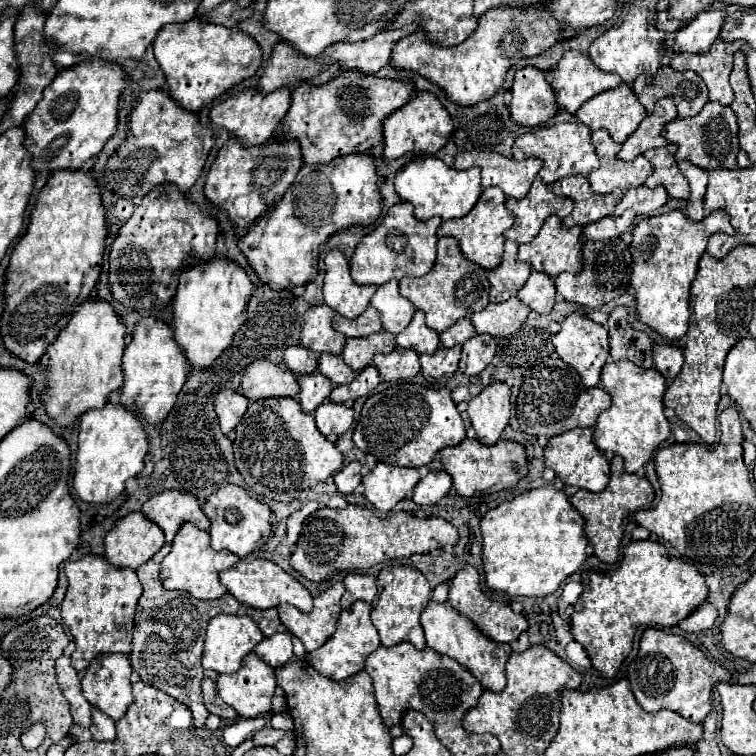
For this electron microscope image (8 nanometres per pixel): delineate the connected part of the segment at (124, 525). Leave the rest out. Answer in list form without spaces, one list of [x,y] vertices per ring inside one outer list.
[[[130,513],[106,535],[106,561],[114,567],[138,569],[164,545],[164,533],[142,513]]]

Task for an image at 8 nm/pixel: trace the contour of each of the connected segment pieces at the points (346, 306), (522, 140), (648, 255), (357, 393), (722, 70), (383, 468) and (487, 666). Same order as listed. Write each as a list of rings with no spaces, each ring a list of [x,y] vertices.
[[[332,249],[326,259],[326,277],[324,277],[324,301],[330,309],[346,319],[356,319],[370,303],[370,297],[376,293],[376,287],[356,287],[350,277],[350,267],[346,257]]]
[[[580,121],[556,123],[552,127],[540,127],[540,129],[534,129],[534,131],[528,131],[524,135],[520,135],[514,141],[512,157],[516,161],[528,159],[528,157],[542,159],[544,165],[540,169],[540,177],[548,185],[560,181],[560,179],[564,179],[568,175],[588,175],[590,171],[600,167],[598,157],[596,157],[594,147],[592,147],[592,141],[590,141],[590,133],[592,131],[584,123],[580,123]]]
[[[676,209],[642,219],[634,227],[634,239],[630,243],[634,259],[630,287],[634,289],[636,299],[636,319],[672,343],[688,331],[690,283],[698,271],[698,261],[706,251],[708,239],[718,231],[732,231],[730,219],[724,211],[712,211],[700,223],[692,223],[682,211]]]
[[[368,367],[364,371],[360,371],[356,375],[356,379],[348,385],[338,385],[336,389],[332,389],[330,393],[330,401],[332,403],[346,403],[346,401],[356,401],[358,397],[364,397],[368,395],[370,391],[376,389],[376,385],[380,383],[380,375],[376,371],[376,367]]]
[[[716,39],[710,51],[704,55],[688,55],[688,53],[674,55],[670,67],[674,71],[686,71],[686,69],[696,71],[708,87],[710,101],[730,105],[734,99],[734,91],[728,83],[728,75],[732,71],[734,53],[740,49],[746,49],[746,43],[724,43],[722,39]]]
[[[378,463],[370,473],[362,477],[364,497],[380,511],[388,513],[396,507],[398,501],[406,499],[410,491],[420,481],[418,469],[392,467],[386,463]]]
[[[430,601],[424,613],[420,615],[424,633],[426,633],[426,645],[434,649],[440,655],[448,655],[456,659],[462,667],[472,671],[472,675],[480,681],[480,685],[488,691],[502,691],[506,687],[506,675],[504,665],[512,653],[510,645],[500,645],[496,641],[488,641],[486,635],[482,635],[470,619],[460,617],[456,609],[452,609],[448,603],[434,603]]]

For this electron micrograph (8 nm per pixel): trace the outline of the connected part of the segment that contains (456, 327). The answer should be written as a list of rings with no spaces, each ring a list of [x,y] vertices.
[[[460,319],[456,321],[452,327],[448,327],[444,333],[440,333],[440,343],[442,347],[454,347],[454,345],[462,345],[464,341],[468,341],[470,337],[474,337],[476,331],[472,327],[472,321],[470,319]]]

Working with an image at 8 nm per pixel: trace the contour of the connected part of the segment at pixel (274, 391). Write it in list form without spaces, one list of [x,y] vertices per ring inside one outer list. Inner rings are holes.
[[[258,359],[244,371],[240,389],[240,393],[250,401],[268,397],[296,397],[298,381],[284,365],[274,365],[268,359]]]

